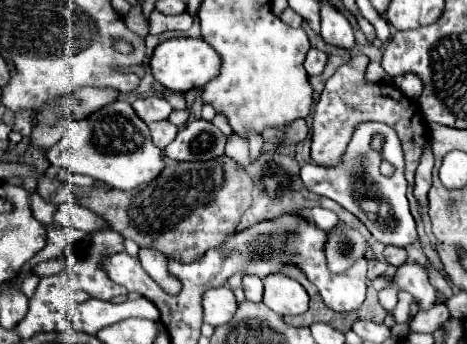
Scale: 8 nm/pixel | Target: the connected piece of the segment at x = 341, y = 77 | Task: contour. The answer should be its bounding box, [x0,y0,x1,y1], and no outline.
[312,55,428,185]

